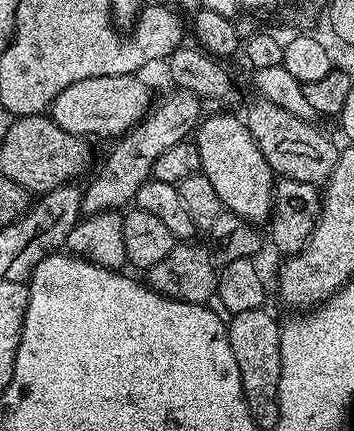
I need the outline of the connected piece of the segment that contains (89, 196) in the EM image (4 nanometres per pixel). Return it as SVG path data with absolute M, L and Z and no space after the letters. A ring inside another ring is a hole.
M176 89L174 93L164 102L156 101L144 118L112 145L116 146L112 148L111 155L104 160L99 175L83 190L84 215L103 214L106 210L118 211L134 203L137 188L141 188L141 184L145 184L148 178L152 177L157 156L173 148L173 144L186 142L192 137L193 131L201 121L201 99L188 90Z

